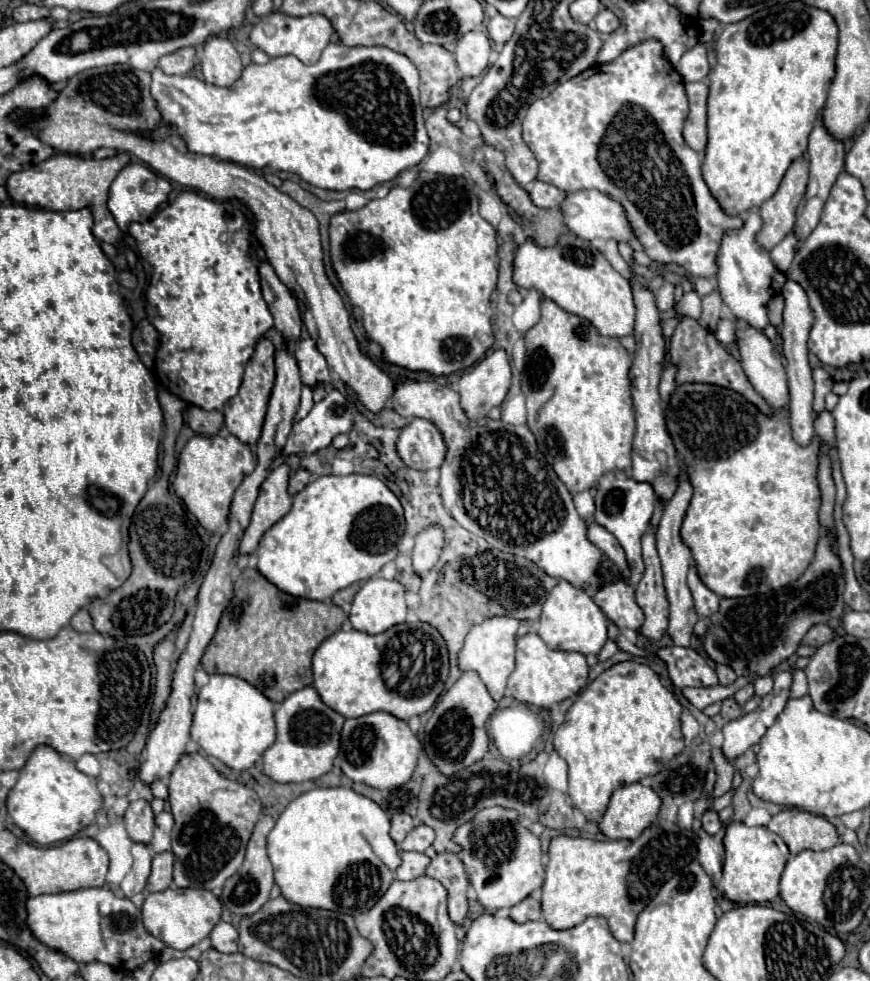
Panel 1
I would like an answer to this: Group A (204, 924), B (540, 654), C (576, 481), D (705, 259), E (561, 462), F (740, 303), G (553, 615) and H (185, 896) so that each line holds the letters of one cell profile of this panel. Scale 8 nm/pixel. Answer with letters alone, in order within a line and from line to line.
A H
B
C E
D
F
G

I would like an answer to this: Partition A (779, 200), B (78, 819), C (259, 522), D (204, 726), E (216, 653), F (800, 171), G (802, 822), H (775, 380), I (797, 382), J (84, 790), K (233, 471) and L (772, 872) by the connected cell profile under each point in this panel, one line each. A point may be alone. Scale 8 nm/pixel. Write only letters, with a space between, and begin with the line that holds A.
A F
B J
C
D
E
G
H
I
K
L

